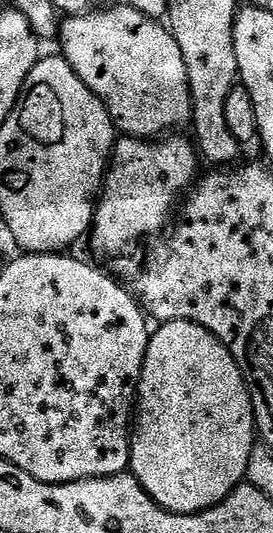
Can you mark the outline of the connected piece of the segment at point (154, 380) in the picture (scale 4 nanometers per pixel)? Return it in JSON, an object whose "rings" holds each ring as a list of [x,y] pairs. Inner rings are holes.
{"rings":[[[164,322],[159,331],[152,333],[147,339],[147,351],[141,368],[139,385],[137,387],[137,409],[133,414],[133,433],[131,434],[131,464],[130,473],[141,484],[141,488],[161,508],[174,514],[196,514],[208,510],[223,501],[236,486],[246,479],[247,465],[251,454],[257,448],[257,427],[255,425],[255,409],[251,403],[251,393],[247,390],[247,381],[237,368],[231,350],[225,348],[220,338],[215,338],[205,328],[195,322]]]}

